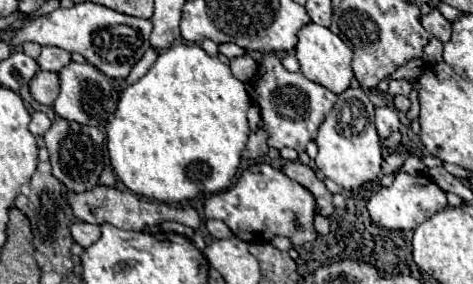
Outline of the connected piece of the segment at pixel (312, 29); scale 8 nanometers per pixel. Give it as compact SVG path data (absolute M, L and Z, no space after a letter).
M308 23L306 27L302 27L302 31L298 35L296 57L300 61L300 71L310 81L330 89L336 95L344 93L350 87L350 81L354 77L354 71L352 71L352 51L328 27L322 27L322 25L316 25L316 23Z

